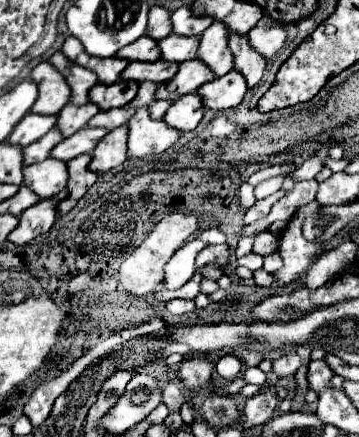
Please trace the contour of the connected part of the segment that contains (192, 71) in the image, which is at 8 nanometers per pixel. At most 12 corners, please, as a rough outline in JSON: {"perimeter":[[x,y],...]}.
{"perimeter":[[198,58],[180,64],[156,98],[178,100],[196,92],[214,72]]}

